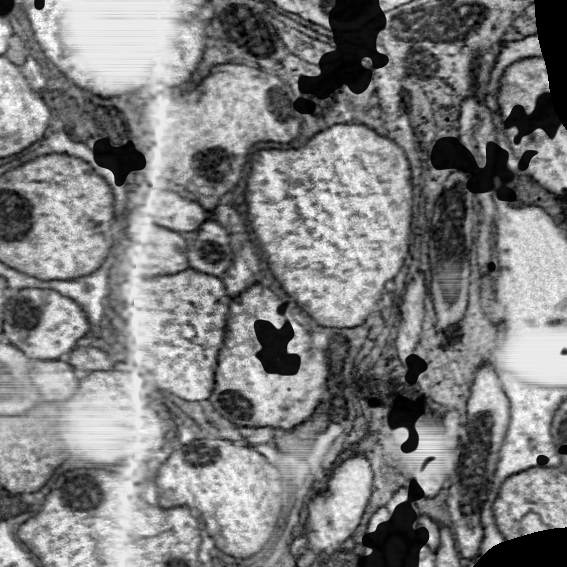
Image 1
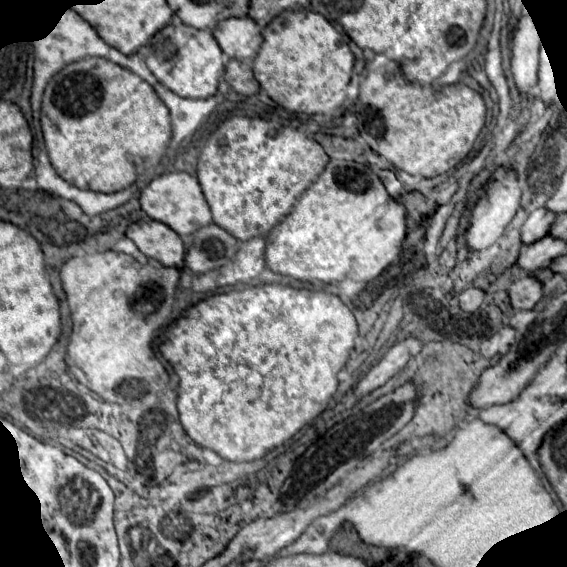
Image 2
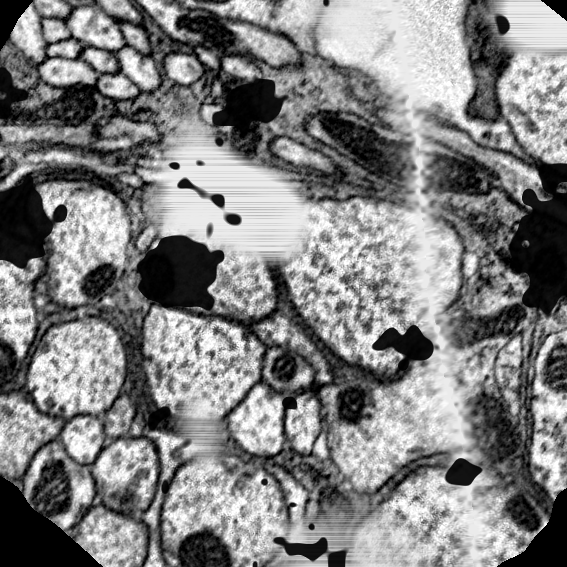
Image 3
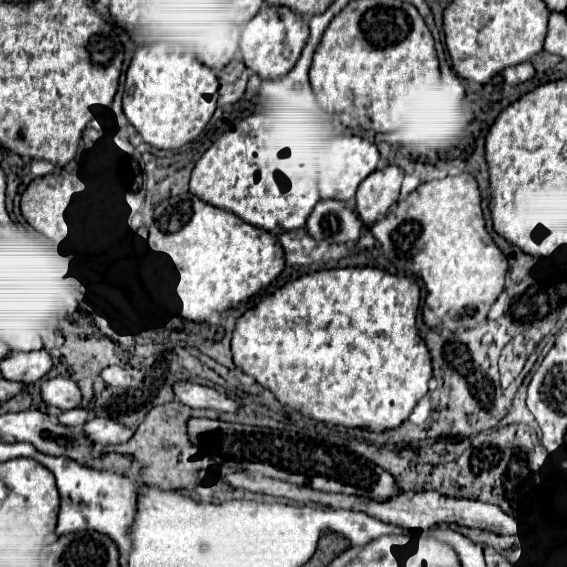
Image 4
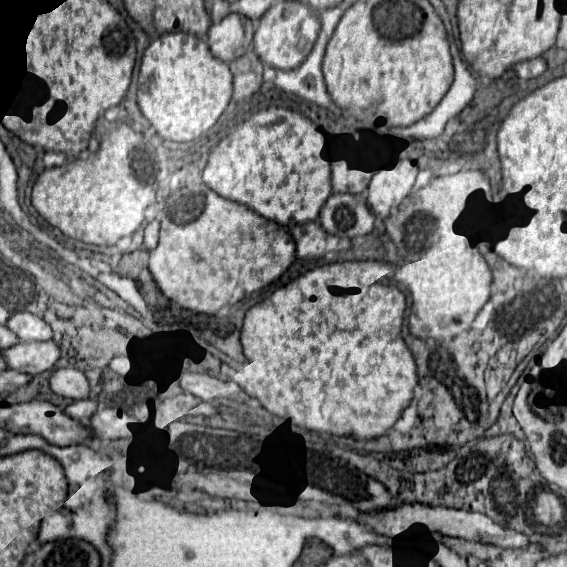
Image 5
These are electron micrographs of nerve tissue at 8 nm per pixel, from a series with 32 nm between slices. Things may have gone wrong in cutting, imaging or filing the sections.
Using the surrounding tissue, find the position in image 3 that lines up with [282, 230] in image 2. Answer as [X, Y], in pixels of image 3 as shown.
[237, 314]

